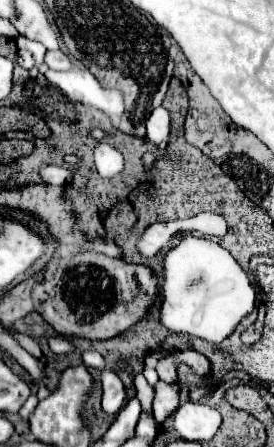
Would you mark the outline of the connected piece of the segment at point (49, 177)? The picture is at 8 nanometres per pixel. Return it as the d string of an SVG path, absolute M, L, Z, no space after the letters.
M46 165L40 169L40 175L46 183L50 185L66 185L72 179L72 171L66 167L56 167L56 165Z

